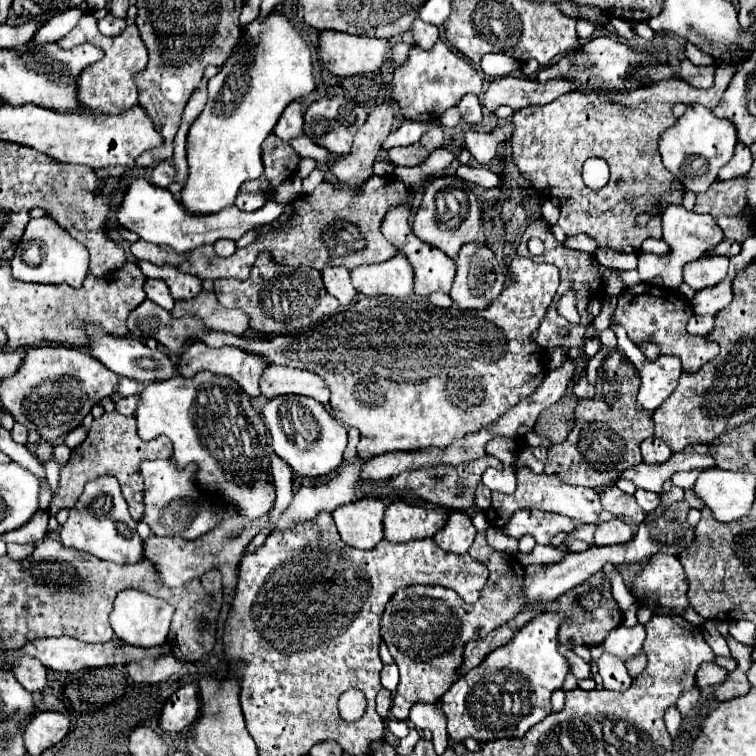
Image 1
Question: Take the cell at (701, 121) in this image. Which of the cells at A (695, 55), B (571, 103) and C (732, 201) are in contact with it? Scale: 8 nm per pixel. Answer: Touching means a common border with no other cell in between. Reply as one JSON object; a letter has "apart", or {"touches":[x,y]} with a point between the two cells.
{"A":"apart","B":{"touches":[663,162]},"C":{"touches":[707,188]}}

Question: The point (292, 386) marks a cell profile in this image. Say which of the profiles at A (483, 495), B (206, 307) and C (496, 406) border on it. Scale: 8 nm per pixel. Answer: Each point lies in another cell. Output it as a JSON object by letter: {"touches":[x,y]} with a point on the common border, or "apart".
{"A":"apart","B":"apart","C":{"touches":[310,372]}}

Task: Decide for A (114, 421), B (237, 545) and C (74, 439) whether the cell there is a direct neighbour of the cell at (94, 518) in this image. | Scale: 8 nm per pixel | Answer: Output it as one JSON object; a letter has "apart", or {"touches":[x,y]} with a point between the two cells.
{"A":{"touches":[128,508]},"B":{"touches":[142,548]},"C":"apart"}

